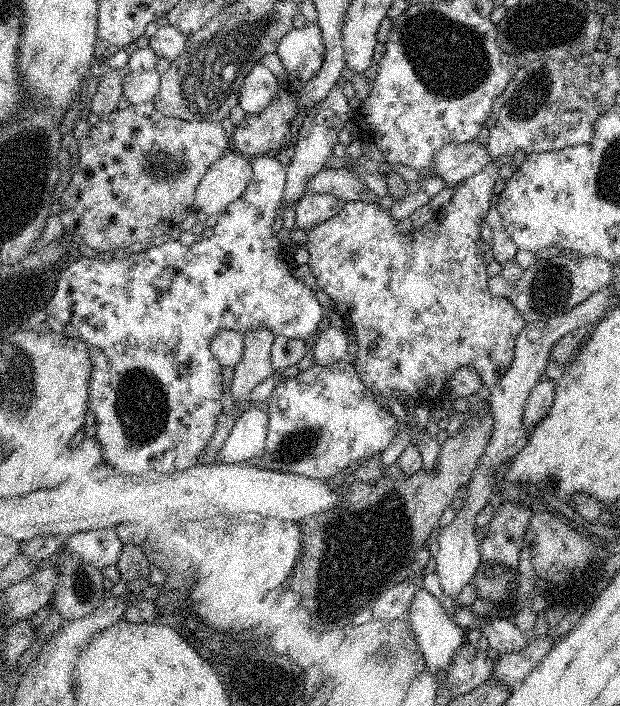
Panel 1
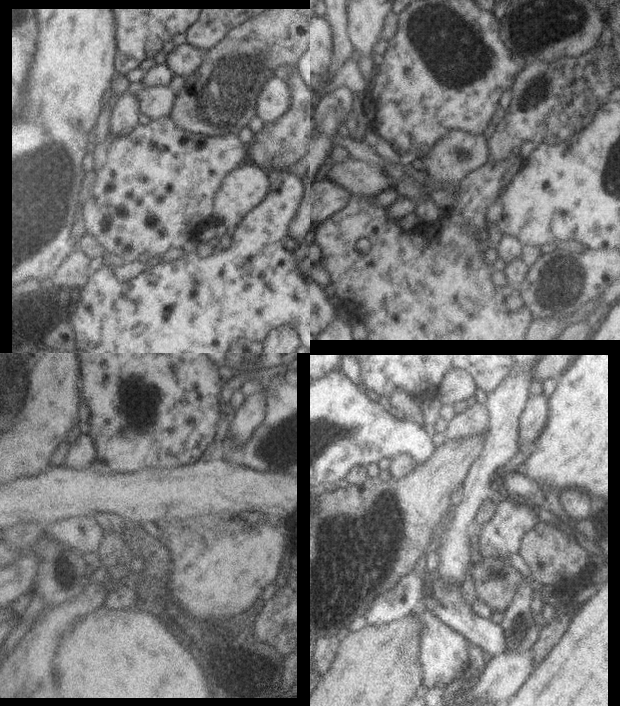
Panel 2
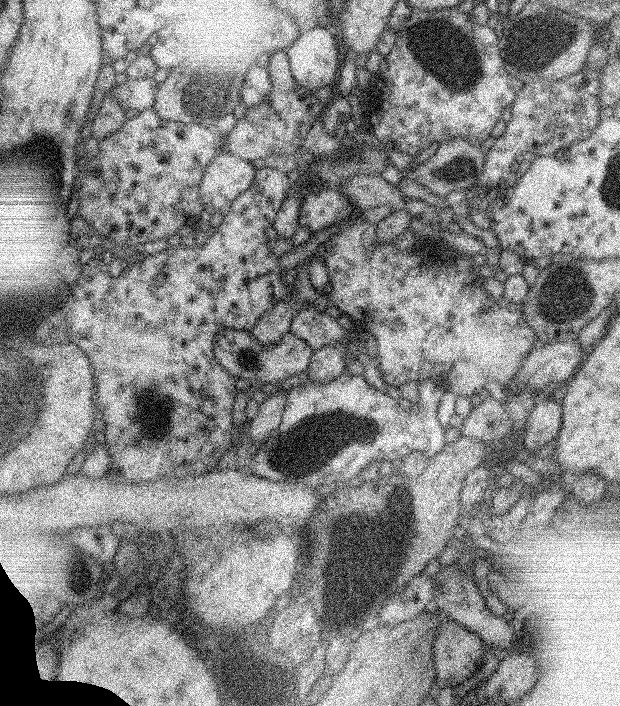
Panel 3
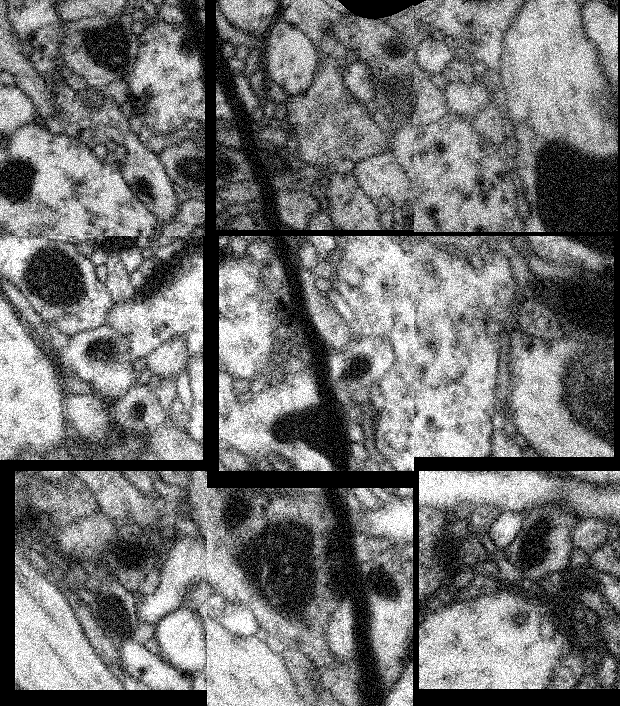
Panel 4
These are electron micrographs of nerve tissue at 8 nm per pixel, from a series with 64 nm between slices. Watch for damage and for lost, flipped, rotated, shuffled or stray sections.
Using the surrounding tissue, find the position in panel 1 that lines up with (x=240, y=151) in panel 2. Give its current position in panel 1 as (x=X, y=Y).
(x=220, y=136)

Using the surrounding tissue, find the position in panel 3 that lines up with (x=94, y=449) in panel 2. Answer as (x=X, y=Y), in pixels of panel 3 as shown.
(x=107, y=458)

